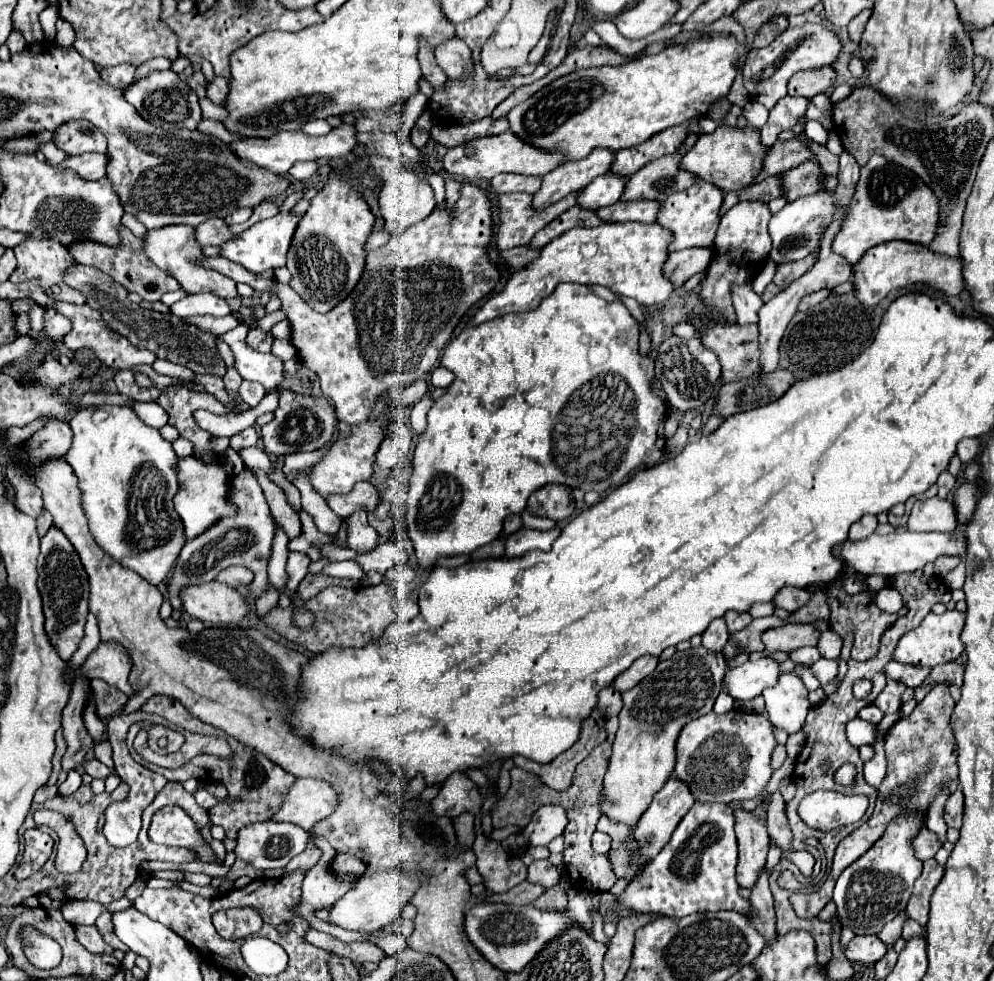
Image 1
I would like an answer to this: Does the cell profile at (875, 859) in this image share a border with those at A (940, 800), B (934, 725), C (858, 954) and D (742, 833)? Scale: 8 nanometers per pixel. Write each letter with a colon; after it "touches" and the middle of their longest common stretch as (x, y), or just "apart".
A: touches (926, 819)
B: touches (873, 843)
C: touches (865, 935)
D: apart

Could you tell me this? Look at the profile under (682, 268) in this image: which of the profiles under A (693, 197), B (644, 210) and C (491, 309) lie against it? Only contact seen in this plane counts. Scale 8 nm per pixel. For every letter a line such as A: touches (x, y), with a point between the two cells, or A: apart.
A: touches (690, 247)
B: apart
C: touches (663, 273)

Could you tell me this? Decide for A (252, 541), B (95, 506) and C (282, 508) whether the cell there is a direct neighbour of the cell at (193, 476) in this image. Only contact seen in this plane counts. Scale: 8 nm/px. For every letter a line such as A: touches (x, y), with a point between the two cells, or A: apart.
A: touches (221, 517)
B: touches (174, 500)
C: apart

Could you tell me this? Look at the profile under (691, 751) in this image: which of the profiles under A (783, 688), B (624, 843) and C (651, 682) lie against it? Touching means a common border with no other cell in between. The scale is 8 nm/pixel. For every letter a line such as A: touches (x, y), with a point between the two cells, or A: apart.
A: touches (769, 718)
B: touches (686, 785)
C: touches (678, 736)

